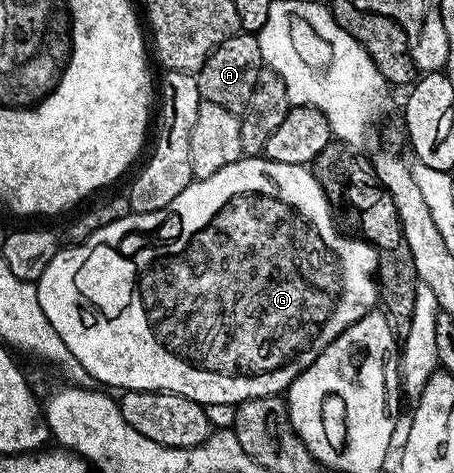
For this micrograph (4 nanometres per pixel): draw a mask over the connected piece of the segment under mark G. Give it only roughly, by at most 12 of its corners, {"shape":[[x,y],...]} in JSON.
{"shape":[[248,156],[63,247],[91,381],[285,393],[375,311],[378,249]]}

